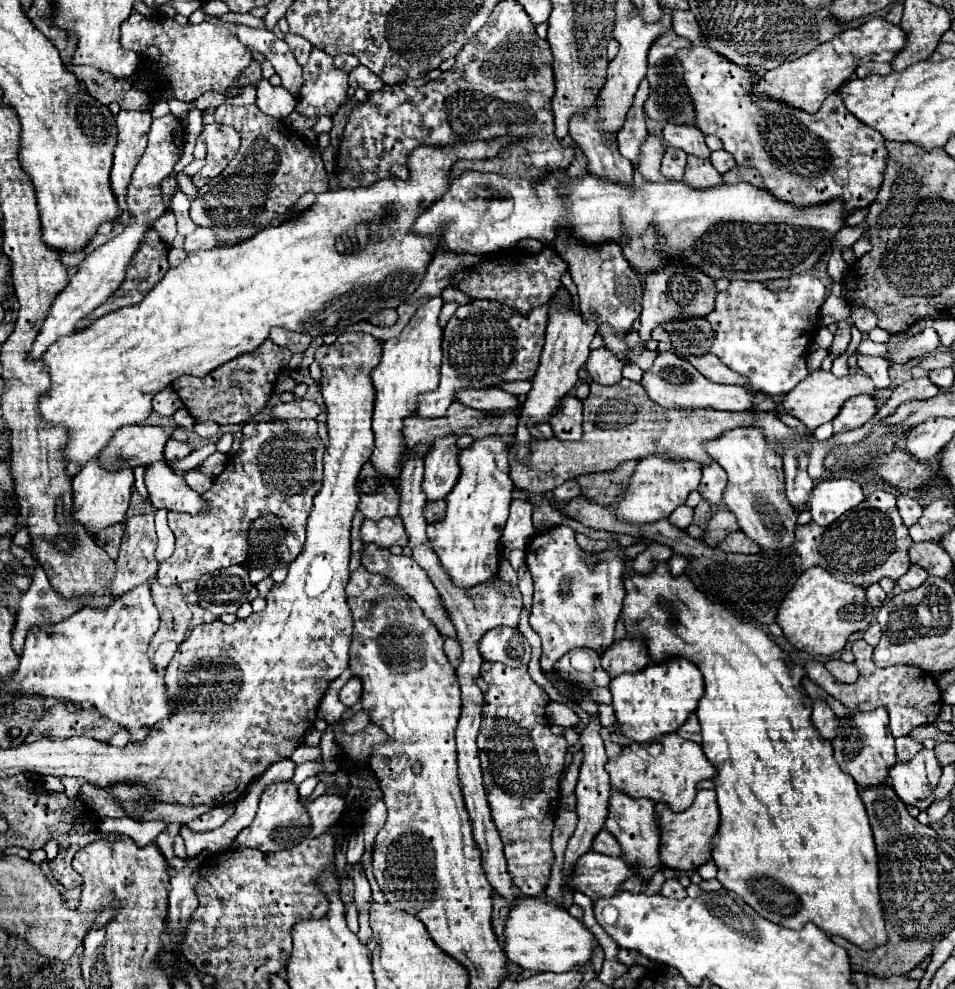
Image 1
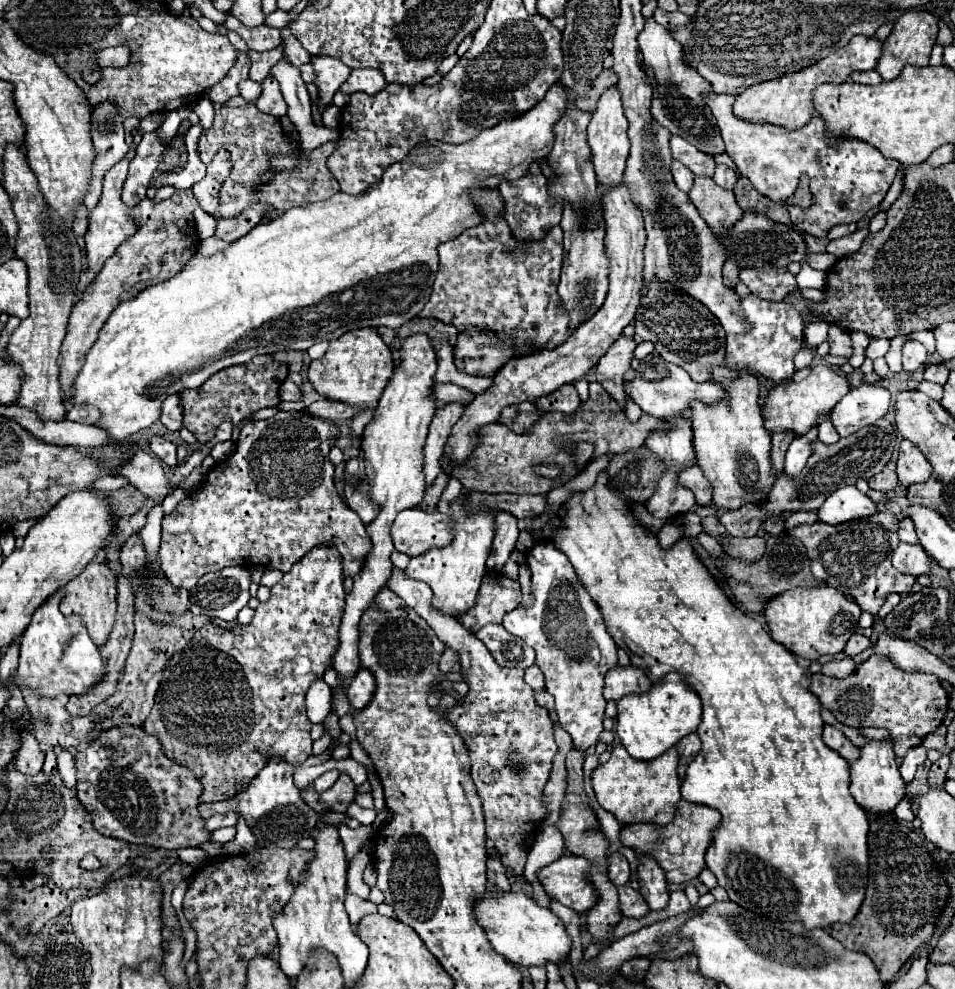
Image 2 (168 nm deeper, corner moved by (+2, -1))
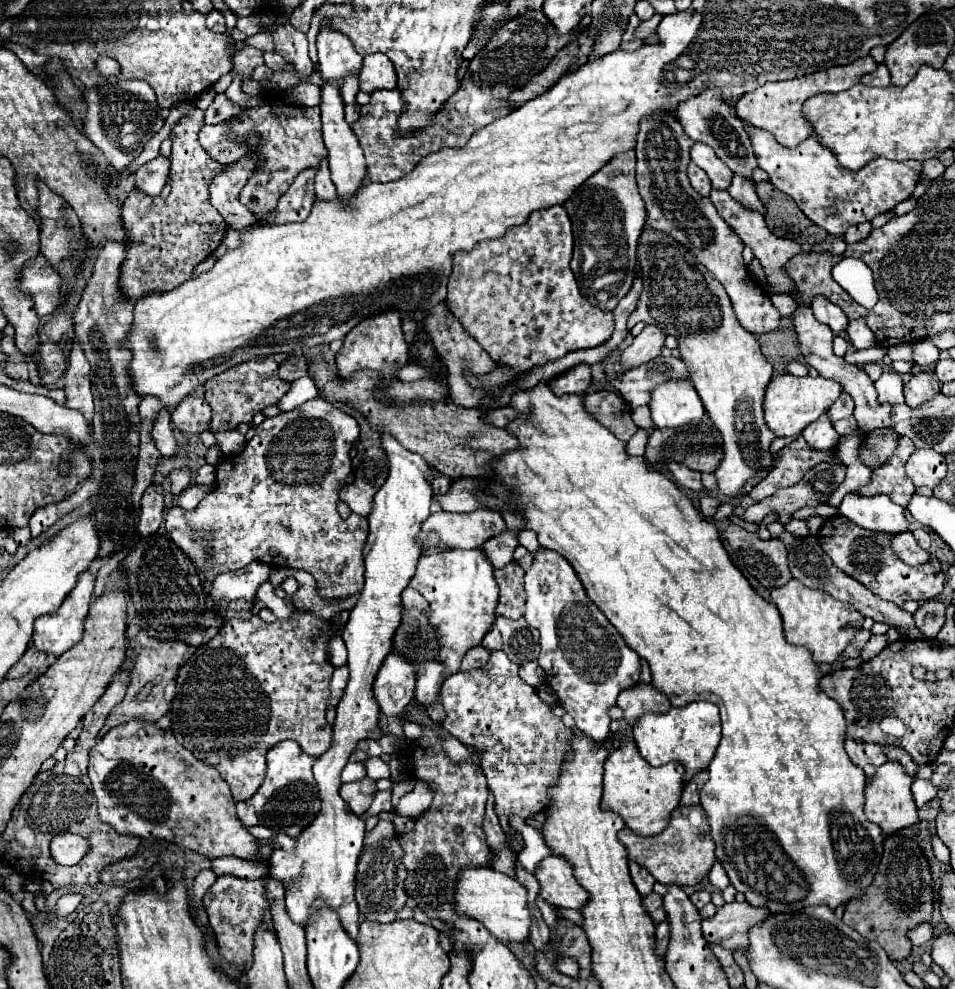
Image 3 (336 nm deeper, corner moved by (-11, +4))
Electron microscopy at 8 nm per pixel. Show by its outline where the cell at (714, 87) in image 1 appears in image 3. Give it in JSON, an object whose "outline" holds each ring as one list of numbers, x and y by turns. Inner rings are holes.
{"outline":[[747,125,751,135,751,143,757,155,757,163,763,171,769,173,771,183,793,197,797,207,819,227,829,231,831,235,845,235,845,231,853,225,871,221,875,215,887,213,895,209,897,203,911,197,915,185,921,179,923,161,887,161,875,159,865,165,861,171,847,171,839,165,839,161,819,145,819,141,811,135,803,145,795,149,787,149,771,139,771,133,763,133,763,129,755,129]]}

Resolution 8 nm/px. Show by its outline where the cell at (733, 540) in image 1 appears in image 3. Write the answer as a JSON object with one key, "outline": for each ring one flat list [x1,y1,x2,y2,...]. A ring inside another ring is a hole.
{"outline":[[729,525,723,533,727,533,725,539,731,549,735,565,741,569,741,573,745,577,755,579,757,585,761,585,765,589,775,589,775,587,781,587,793,579,793,575,789,571,789,561,787,561,787,549,779,539,771,537,771,539,761,541,757,533,749,533,739,525]]}

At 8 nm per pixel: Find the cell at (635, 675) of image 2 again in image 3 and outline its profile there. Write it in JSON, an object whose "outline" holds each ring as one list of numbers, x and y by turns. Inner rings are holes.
{"outline":[[645,683,625,689,617,697,615,705,623,709,623,717,631,727,645,713,667,713,671,709,669,699,661,691,657,691,653,685,645,685]]}

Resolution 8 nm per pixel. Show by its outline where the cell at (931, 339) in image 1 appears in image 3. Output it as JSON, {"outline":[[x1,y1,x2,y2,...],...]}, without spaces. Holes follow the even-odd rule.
{"outline":[[931,341,913,343,913,361,917,365,933,365,939,361,939,349]]}

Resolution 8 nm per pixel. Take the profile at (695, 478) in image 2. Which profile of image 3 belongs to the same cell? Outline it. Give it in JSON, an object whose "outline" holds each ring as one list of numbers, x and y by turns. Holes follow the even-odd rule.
{"outline":[[671,461,667,467,669,467,669,471,673,473,673,477,677,479,677,483,681,487,693,489,693,491,701,491,703,489,703,485,701,485,701,473,691,471,689,467,685,467,681,463,675,463,675,461]]}

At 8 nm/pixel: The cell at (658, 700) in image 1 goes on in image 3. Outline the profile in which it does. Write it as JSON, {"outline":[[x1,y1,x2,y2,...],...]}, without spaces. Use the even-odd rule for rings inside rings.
{"outline":[[705,701,689,703,683,709,671,709,665,715,645,715,637,721,633,727,633,737,639,747,641,757,651,763,653,767,665,765,669,761,677,761,685,767,683,783,689,783,701,769,707,769,715,749,721,741,721,721,719,721,719,709]]}

